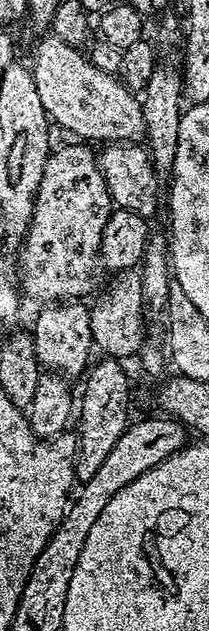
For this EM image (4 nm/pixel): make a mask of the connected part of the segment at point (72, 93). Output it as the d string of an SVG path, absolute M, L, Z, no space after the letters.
M51 35L44 36L36 45L36 58L30 61L30 68L49 118L84 143L139 142L145 136L141 98L117 74L94 67L91 56L83 57L77 46L62 43L62 39Z

